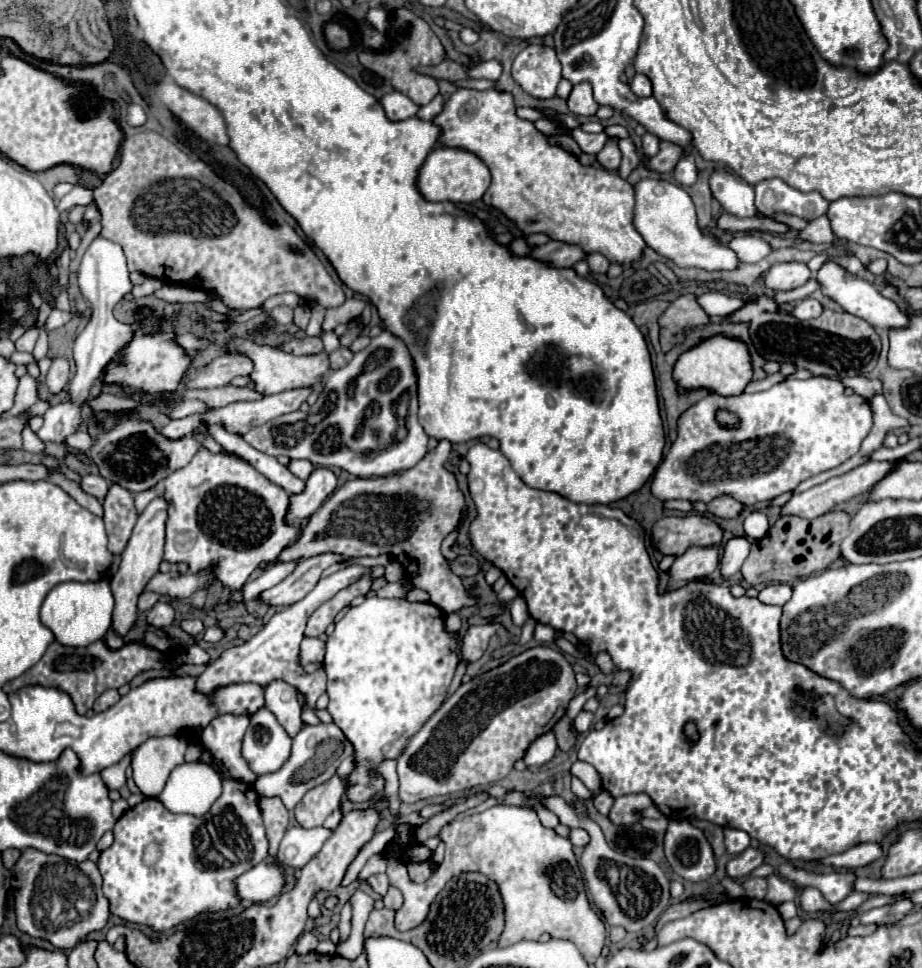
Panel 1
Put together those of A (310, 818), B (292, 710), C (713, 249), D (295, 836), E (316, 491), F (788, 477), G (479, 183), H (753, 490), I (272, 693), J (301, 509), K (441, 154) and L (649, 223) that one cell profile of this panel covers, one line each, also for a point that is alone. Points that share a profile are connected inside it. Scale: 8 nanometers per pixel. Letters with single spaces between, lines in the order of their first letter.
A
B I
C L
D
E J
F H
G K

